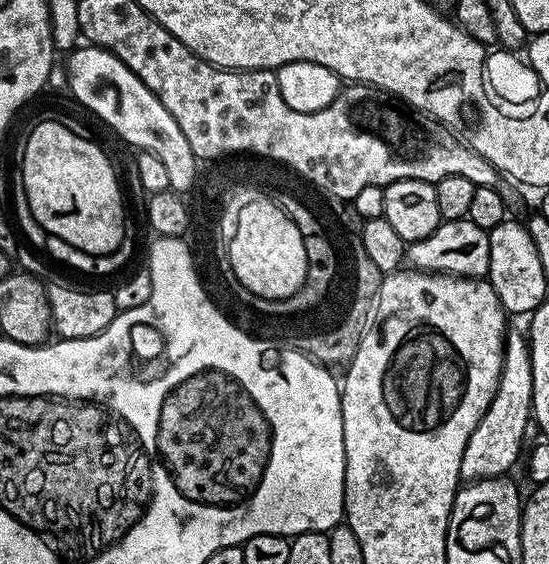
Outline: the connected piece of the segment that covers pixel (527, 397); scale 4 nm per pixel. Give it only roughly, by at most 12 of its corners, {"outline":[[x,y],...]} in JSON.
{"outline":[[510,332],[495,399],[463,447],[462,478],[506,476],[531,429],[529,343]]}

